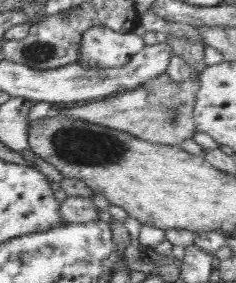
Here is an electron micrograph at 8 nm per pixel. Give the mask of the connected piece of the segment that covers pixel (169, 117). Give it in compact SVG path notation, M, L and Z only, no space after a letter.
M164 71L132 91L104 97L99 99L100 102L61 109L57 113L68 116L68 119L120 130L150 143L180 147L184 140L193 139L197 132L193 111L198 89L199 81L192 78L182 82L172 81L172 77Z

